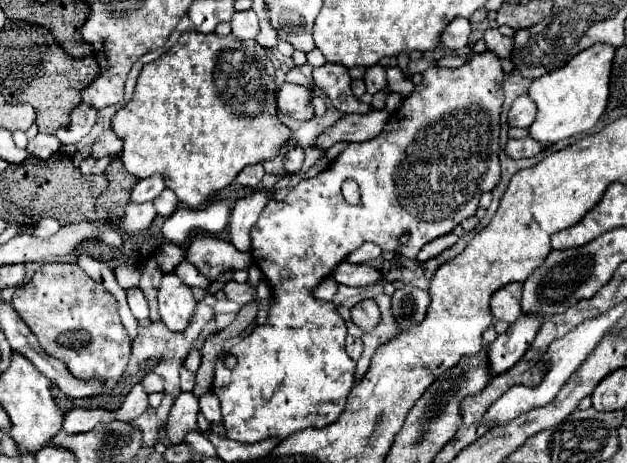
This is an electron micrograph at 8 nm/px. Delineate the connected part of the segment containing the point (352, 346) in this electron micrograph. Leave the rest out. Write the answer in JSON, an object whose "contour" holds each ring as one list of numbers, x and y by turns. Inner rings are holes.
{"contour":[[347,337,347,343,345,343,345,349,347,349,347,355,357,361,361,357,361,351,363,351,363,341,361,339,355,339,355,337]]}

